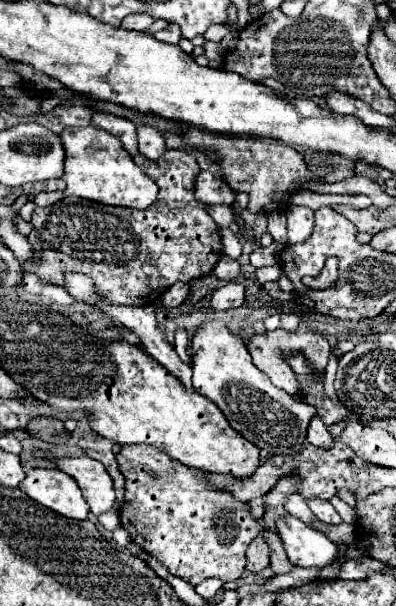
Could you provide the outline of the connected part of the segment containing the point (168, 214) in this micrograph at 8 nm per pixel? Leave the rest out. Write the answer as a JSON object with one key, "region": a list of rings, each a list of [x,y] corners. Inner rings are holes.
{"region":[[[166,151],[164,157],[156,161],[148,161],[144,155],[136,153],[134,163],[160,187],[158,199],[152,207],[144,211],[128,209],[128,207],[110,207],[100,205],[80,197],[64,197],[56,205],[36,207],[32,213],[32,245],[44,253],[44,265],[24,265],[32,269],[40,279],[52,285],[64,285],[64,269],[76,269],[78,273],[88,273],[96,281],[98,293],[112,301],[112,305],[154,305],[156,299],[174,283],[190,283],[192,279],[208,275],[222,253],[220,233],[214,219],[208,215],[206,205],[194,199],[194,181],[200,173],[196,159],[186,151]]]}

